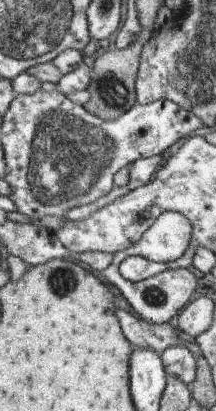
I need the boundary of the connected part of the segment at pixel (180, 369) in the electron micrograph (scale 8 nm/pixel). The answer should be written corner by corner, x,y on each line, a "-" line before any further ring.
184,343
167,347
159,356
167,375
180,379
190,387
195,380
197,359

